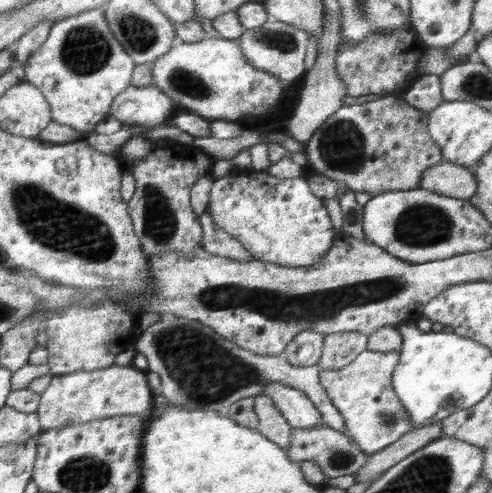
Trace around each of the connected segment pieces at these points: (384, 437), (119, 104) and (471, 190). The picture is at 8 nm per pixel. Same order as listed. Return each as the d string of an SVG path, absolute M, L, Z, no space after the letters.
M366 349L344 368L320 369L318 374L319 384L327 391L326 396L344 419L348 436L373 459L394 442L401 441L413 428L413 422L407 417L406 409L392 387L392 374L398 366L398 358L396 352L372 352Z
M153 84L148 87L128 86L110 105L112 116L132 127L152 128L168 124L174 110L173 100Z
M442 162L426 170L418 187L454 198L468 199L476 194L476 175L470 167Z

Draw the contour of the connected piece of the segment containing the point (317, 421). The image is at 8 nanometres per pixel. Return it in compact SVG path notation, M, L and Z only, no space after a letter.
M274 382L264 386L260 394L270 395L274 399L274 405L278 406L293 429L316 429L326 426L321 411L301 390Z

